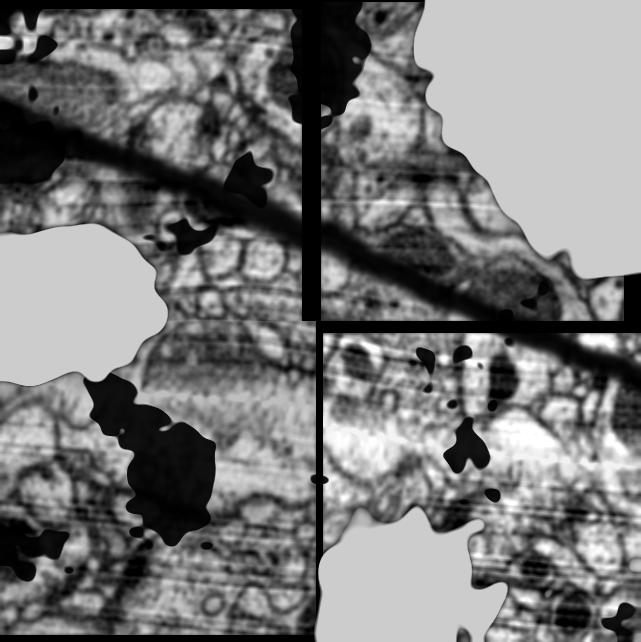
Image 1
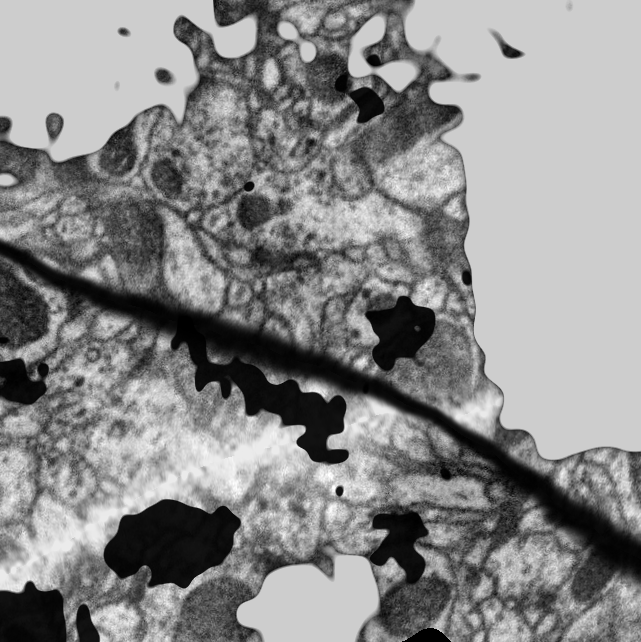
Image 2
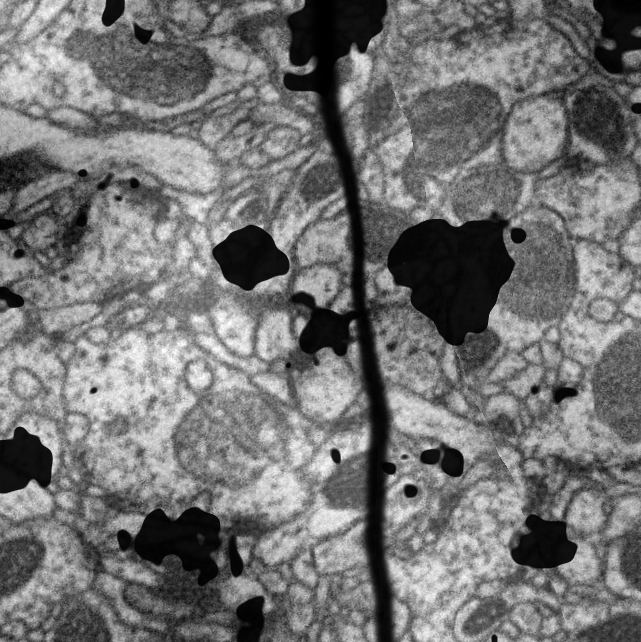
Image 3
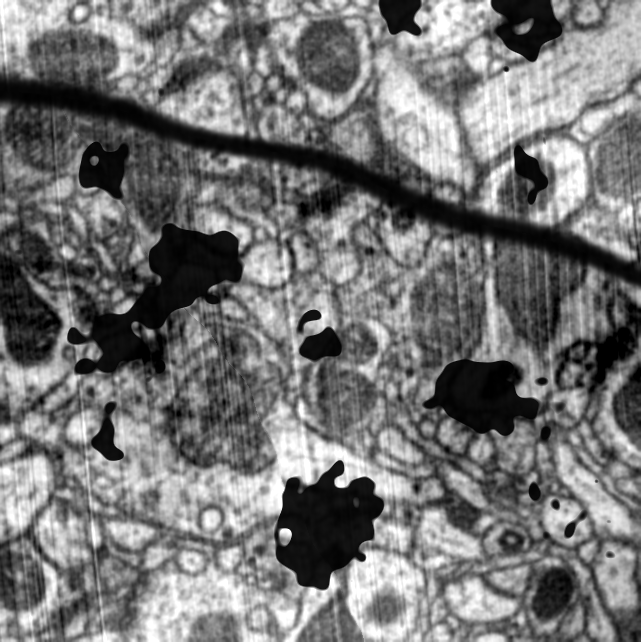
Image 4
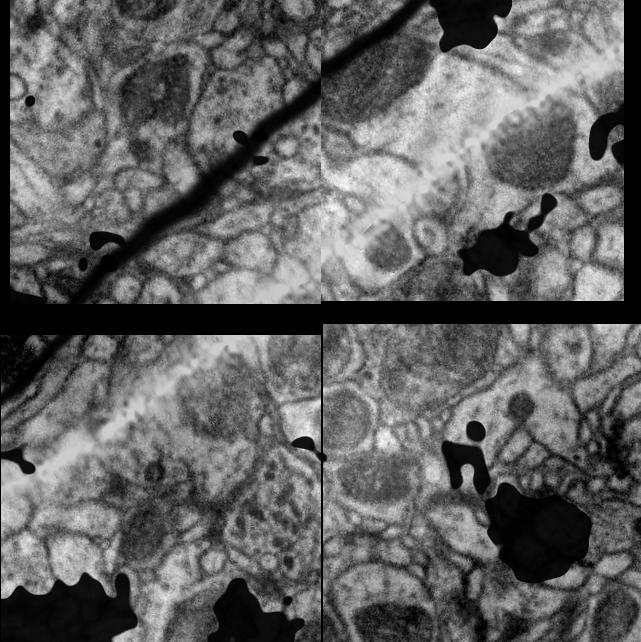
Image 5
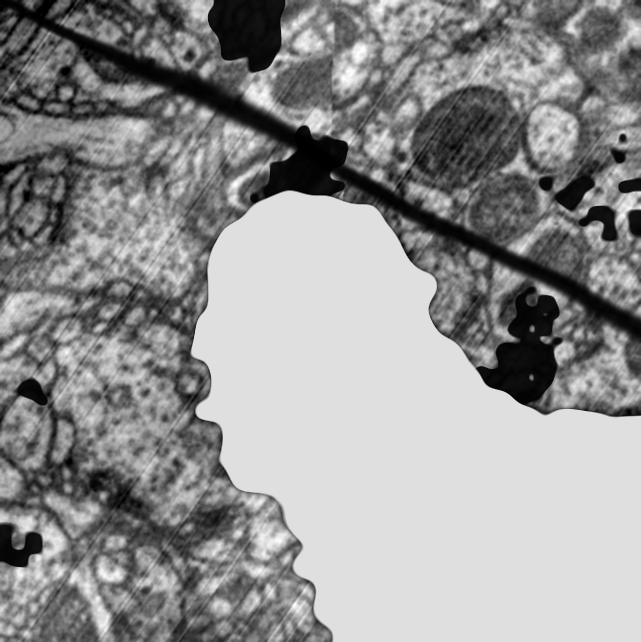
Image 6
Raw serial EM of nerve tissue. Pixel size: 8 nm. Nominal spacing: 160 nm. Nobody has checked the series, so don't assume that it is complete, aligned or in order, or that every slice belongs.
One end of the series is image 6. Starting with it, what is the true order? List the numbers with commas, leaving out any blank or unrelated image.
6, 3, 1, 4, 2, 5

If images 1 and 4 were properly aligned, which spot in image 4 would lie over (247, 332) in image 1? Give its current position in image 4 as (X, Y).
(245, 344)

